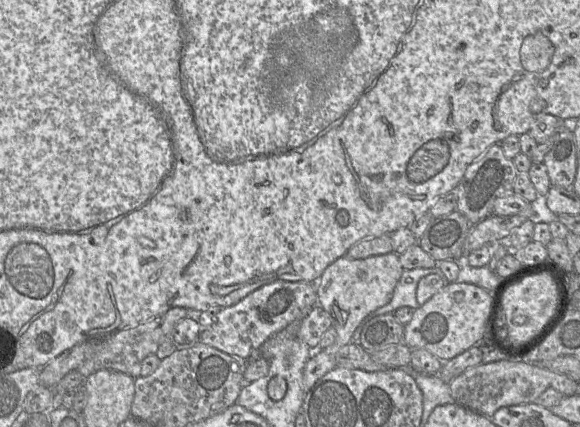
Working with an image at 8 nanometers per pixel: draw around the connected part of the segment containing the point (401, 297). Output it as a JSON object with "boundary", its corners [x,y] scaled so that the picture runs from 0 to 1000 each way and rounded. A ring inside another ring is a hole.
{"boundary":[[[755,625],[748,628],[717,628],[707,632],[695,632],[688,658],[679,677],[678,691],[671,710],[645,726],[633,742],[629,742],[617,766],[612,770],[607,799],[612,808],[621,803],[621,787],[631,754],[653,738],[678,733],[693,717],[703,717],[710,724],[719,724],[724,714],[717,700],[717,679],[722,656],[740,642],[762,642]]]}

